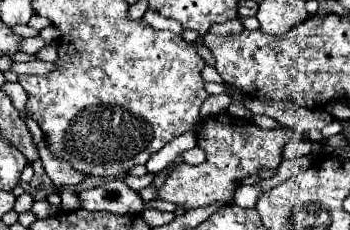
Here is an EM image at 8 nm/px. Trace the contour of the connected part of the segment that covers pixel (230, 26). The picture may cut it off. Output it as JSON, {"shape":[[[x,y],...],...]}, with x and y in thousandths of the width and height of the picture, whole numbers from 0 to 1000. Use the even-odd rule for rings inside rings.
{"shape":[[[671,74],[671,83],[643,91],[631,109],[603,109],[597,135],[603,143],[626,143],[626,152],[671,152],[671,143],[689,143],[694,135],[694,109],[689,109],[689,83]]]}

